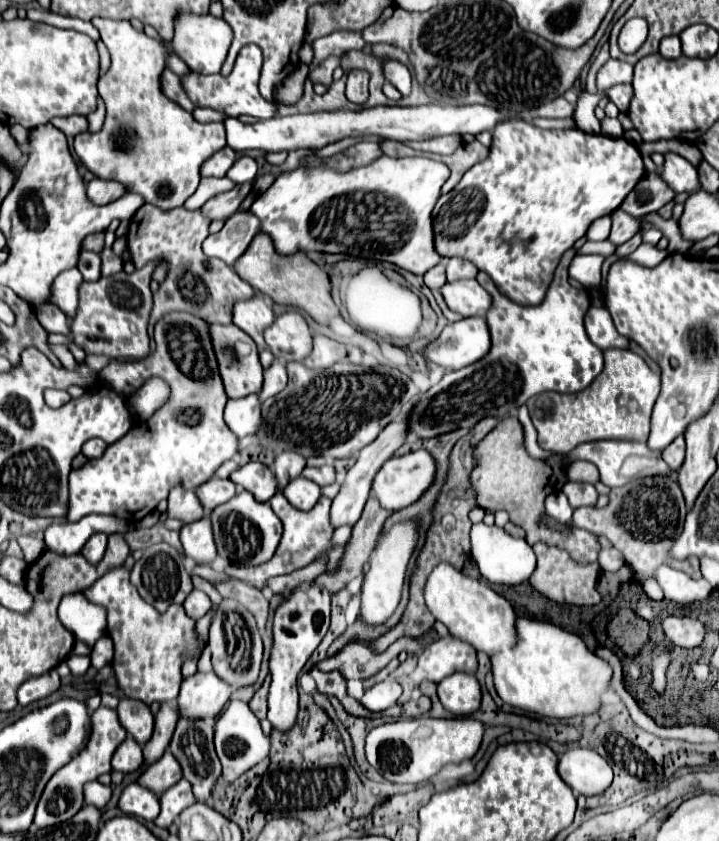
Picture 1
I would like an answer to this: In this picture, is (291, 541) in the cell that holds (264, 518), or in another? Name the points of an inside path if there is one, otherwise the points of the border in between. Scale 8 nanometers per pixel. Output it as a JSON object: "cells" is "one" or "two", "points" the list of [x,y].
{"cells":"two","points":[[225,565],[257,566],[273,557],[281,542],[283,524],[279,517],[275,515],[273,509],[271,509],[269,502]]}

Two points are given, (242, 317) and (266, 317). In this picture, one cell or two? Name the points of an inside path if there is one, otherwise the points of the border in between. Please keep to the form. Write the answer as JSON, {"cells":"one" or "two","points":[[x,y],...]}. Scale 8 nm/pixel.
{"cells":"one","points":[[254,320]]}

